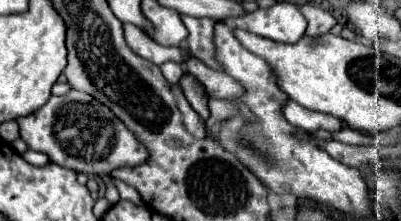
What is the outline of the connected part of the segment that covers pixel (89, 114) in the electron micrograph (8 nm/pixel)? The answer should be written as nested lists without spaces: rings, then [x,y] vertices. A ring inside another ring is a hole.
[[[70,90],[64,96],[50,96],[38,112],[22,118],[20,138],[32,150],[46,154],[50,162],[84,174],[112,174],[116,168],[148,162],[148,148],[132,136],[126,124],[122,124],[110,108],[80,90]]]

